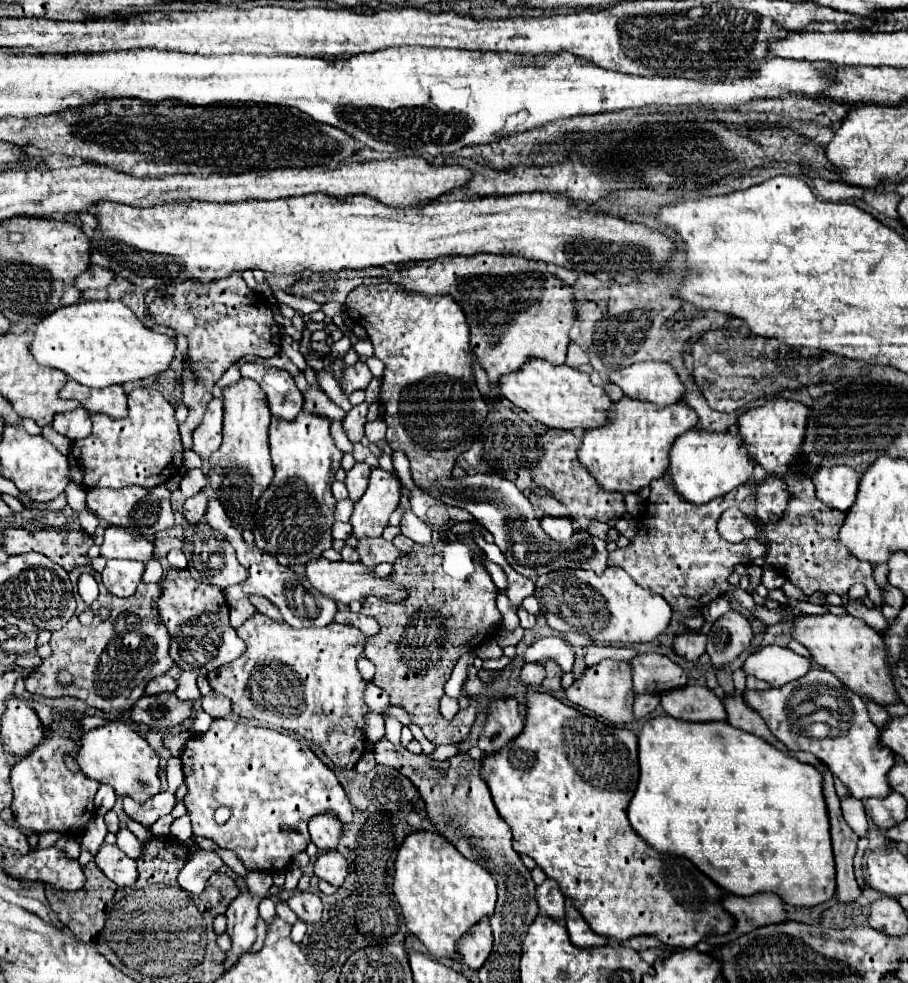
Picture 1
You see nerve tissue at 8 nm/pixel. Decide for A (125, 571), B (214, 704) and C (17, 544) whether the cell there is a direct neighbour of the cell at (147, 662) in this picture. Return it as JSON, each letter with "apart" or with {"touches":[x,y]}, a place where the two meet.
{"A":{"touches":[114,593]},"B":"apart","C":{"touches":[79,565]}}

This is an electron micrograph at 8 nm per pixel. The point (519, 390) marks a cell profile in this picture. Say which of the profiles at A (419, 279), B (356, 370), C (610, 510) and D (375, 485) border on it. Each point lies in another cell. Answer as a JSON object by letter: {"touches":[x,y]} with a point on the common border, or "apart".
{"A":{"touches":[523,363]},"B":"apart","C":{"touches":[563,429]},"D":"apart"}

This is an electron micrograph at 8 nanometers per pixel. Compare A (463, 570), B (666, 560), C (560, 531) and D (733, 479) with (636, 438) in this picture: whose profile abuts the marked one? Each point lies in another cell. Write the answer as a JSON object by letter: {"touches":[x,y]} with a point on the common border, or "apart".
{"A":"apart","B":{"touches":[658,477]},"C":"apart","D":{"touches":[673,444]}}

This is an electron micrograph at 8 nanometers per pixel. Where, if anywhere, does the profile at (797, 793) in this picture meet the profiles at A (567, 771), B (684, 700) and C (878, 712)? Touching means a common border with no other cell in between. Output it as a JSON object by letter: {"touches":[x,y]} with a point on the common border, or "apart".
{"A":{"touches":[651,845]},"B":{"touches":[693,721]},"C":"apart"}

